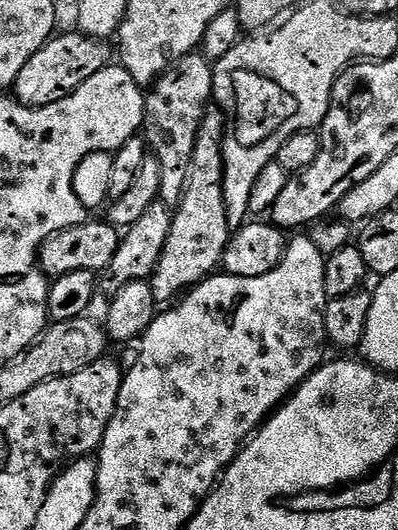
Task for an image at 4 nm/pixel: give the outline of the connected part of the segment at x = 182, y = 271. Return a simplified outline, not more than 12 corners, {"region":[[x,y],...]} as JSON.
{"region":[[208,109],[165,252],[149,279],[174,303],[222,267],[223,111]]}

